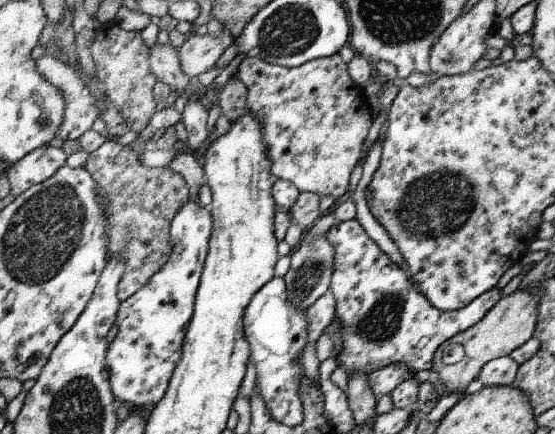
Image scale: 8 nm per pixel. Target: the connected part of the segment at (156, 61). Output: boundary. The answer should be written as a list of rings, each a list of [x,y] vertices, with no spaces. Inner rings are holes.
[[[156,43],[151,49],[151,68],[157,79],[169,85],[170,91],[175,93],[177,98],[183,95],[191,78],[182,70],[176,48]]]

